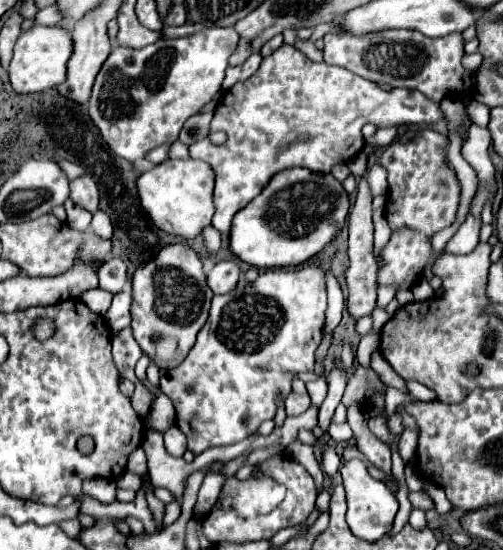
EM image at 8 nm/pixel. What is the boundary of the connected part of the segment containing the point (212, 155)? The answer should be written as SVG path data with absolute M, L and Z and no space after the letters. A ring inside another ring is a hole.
M283 44L261 62L251 78L237 82L219 102L211 132L225 132L225 144L215 146L205 136L189 150L191 158L207 162L215 172L215 214L211 224L227 242L233 214L247 206L273 174L295 166L329 174L333 166L351 162L363 150L361 128L365 124L433 124L441 118L439 104L417 90L381 90L375 82L341 66L311 62L297 48ZM297 140L301 140L301 148L287 148Z

